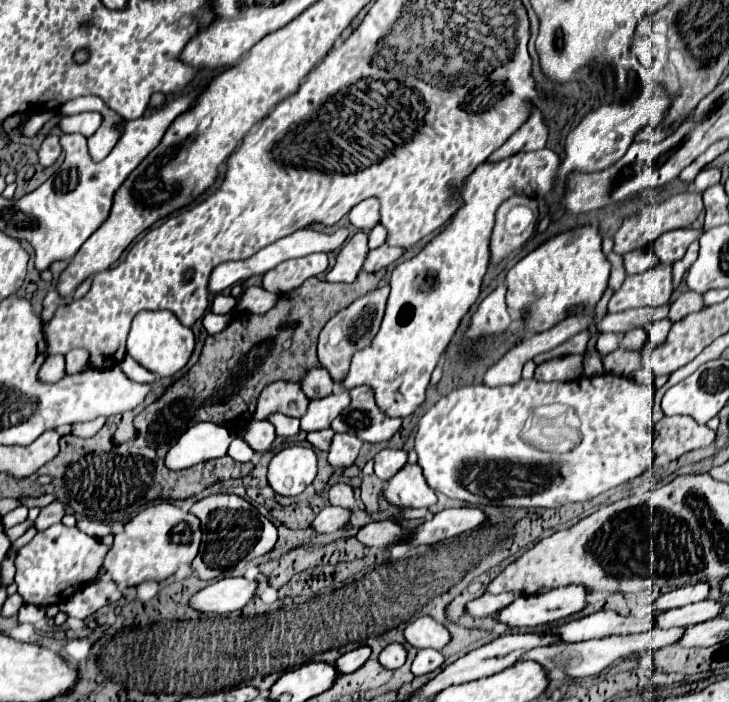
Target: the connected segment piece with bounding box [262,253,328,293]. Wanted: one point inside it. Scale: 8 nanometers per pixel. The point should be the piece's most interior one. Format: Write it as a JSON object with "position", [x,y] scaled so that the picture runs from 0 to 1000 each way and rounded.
{"position":[394,392]}

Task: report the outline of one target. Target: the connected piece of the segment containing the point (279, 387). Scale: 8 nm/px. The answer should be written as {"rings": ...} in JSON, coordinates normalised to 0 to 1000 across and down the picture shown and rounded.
{"rings":[[[377,543],[372,546],[353,571],[350,583],[350,597],[366,597],[369,588],[388,588],[394,594],[407,594],[413,597],[421,585],[424,566],[416,560],[410,546],[394,546],[394,543]]]}

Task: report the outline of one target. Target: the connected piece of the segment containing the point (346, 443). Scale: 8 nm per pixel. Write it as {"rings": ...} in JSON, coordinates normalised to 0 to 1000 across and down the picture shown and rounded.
{"rings":[[[460,617],[449,654],[460,668],[484,662],[487,651],[492,648],[495,634],[498,634],[498,628],[481,617]]]}

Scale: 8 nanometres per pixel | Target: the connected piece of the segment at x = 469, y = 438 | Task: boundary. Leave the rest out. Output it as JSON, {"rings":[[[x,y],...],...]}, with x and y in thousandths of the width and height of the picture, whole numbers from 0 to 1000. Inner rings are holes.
{"rings":[[[827,531],[827,534],[819,534],[819,537],[794,537],[794,540],[778,543],[778,546],[745,546],[745,543],[737,543],[737,540],[726,540],[726,543],[715,540],[706,548],[684,548],[684,551],[649,548],[649,551],[632,551],[632,554],[624,554],[616,563],[605,566],[578,594],[575,608],[572,608],[572,620],[569,620],[569,642],[575,648],[575,662],[580,665],[580,674],[583,674],[583,682],[588,688],[588,694],[597,697],[597,699],[610,702],[619,711],[630,711],[630,714],[646,717],[652,722],[665,722],[665,719],[682,719],[682,722],[770,722],[770,719],[778,719],[778,717],[791,717],[791,714],[813,711],[816,705],[822,705],[822,702],[827,702],[827,699],[833,699],[838,694],[846,694],[846,691],[852,691],[852,688],[879,677],[885,671],[885,665],[893,662],[893,657],[896,657],[896,640],[893,640],[893,631],[896,631],[896,597],[893,597],[893,583],[896,583],[896,557],[893,554],[874,548],[868,540],[838,534],[838,531]],[[742,574],[791,574],[791,577],[742,577]],[[778,580],[789,583],[789,588],[791,588],[791,594],[797,600],[797,605],[794,605],[797,631],[789,634],[783,642],[775,642],[775,645],[739,642],[739,640],[731,640],[731,637],[726,637],[723,631],[715,628],[712,617],[715,617],[723,594],[731,591],[734,583],[745,594],[764,594],[772,585],[781,588]]]}

